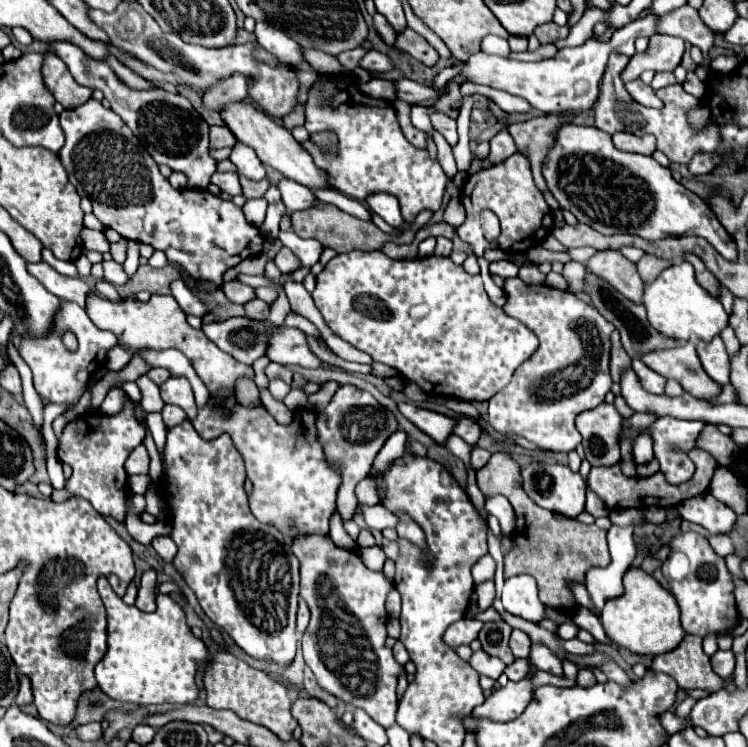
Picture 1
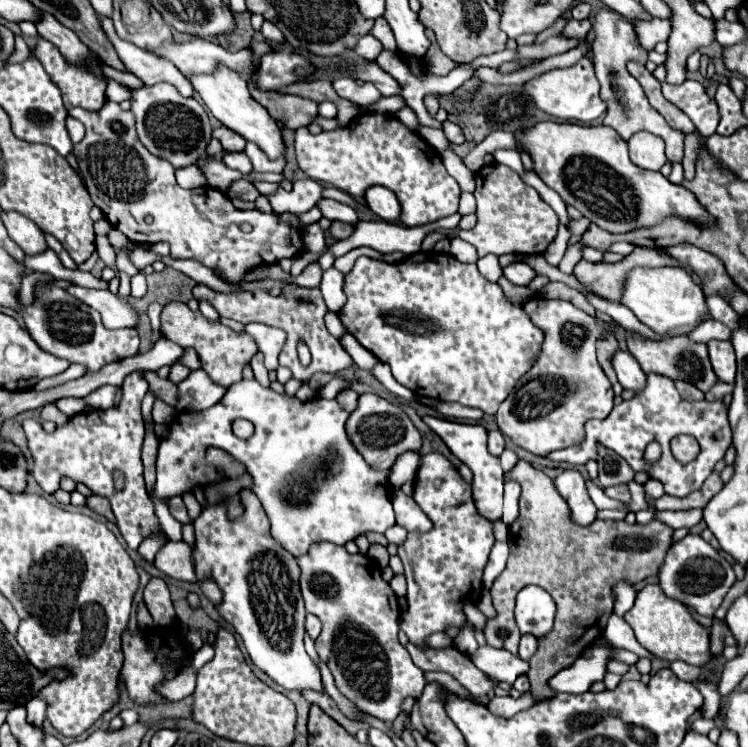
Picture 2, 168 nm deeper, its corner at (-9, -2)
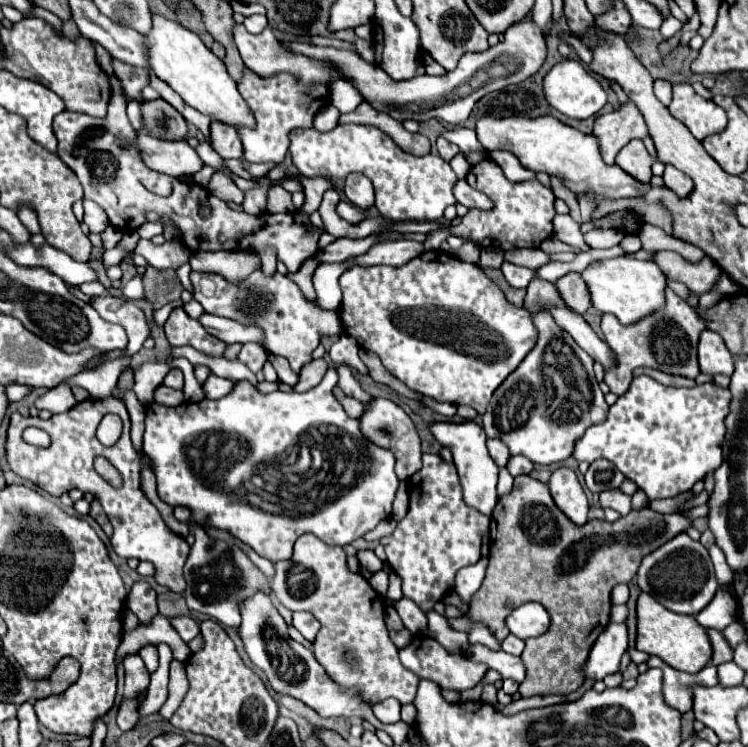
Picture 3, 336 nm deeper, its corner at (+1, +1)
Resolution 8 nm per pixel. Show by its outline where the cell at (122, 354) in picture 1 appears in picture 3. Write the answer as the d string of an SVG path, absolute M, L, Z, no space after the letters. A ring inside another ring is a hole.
M159 385L155 389L155 401L161 405L179 405L185 399L183 399L183 391L175 391L175 389L169 389L165 385Z

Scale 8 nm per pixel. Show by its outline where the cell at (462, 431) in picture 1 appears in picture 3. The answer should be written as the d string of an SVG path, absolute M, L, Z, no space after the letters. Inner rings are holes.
M487 439L487 449L489 449L489 455L493 457L493 461L495 461L499 467L505 467L505 465L507 465L509 449L505 447L505 443L501 443L501 441L497 441L497 439Z

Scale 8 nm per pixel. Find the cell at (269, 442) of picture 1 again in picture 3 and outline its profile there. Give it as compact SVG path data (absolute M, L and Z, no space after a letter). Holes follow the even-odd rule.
M327 369L323 381L305 391L305 393L283 393L283 391L273 391L273 393L261 393L259 389L255 389L253 383L249 381L237 381L233 385L233 389L217 399L217 401L211 401L211 399L205 399L205 401L197 401L197 403L191 403L191 401L185 401L177 407L165 407L165 405L159 405L159 403L149 403L147 405L147 419L145 419L145 437L143 437L143 451L145 455L151 459L151 465L153 465L153 473L155 473L155 479L157 479L157 493L159 497L169 503L169 505L185 505L191 509L191 521L199 523L199 525L213 525L217 529L225 529L229 533L233 533L235 537L239 537L243 543L251 545L261 557L277 563L281 559L289 559L291 553L293 553L293 543L303 535L303 533L313 533L315 537L319 537L323 543L327 545L347 545L359 537L363 537L367 531L375 529L379 521L387 519L391 515L391 503L393 503L393 497L395 497L395 491L397 491L397 485L399 485L399 479L393 471L393 453L385 451L385 449L379 449L377 445L369 443L361 431L359 431L359 423L357 419L351 419L349 415L345 415L345 409L341 407L339 401L335 401L331 389L337 385L337 373L335 369ZM301 447L315 447L315 453L323 453L323 465L321 469L317 471L311 463L309 467L303 467L299 465L299 455L301 455Z

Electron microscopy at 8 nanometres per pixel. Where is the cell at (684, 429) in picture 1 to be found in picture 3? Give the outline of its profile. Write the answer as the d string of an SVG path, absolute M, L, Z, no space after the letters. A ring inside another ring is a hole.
M649 375L635 377L627 393L609 407L607 419L599 425L591 425L583 437L575 441L573 459L587 463L593 463L599 457L609 459L627 479L633 479L637 487L649 495L649 499L675 497L683 491L689 491L699 479L705 477L707 471L715 471L721 465L721 445L725 435L723 419L729 413L729 399L729 389L717 387L715 383L695 385L693 389L677 389L665 387Z

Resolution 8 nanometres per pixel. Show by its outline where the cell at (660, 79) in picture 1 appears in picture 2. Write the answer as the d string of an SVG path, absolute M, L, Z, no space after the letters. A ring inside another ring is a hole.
M685 80L679 86L663 82L663 96L693 120L701 136L709 138L715 134L715 128L721 120L719 106L699 82Z

